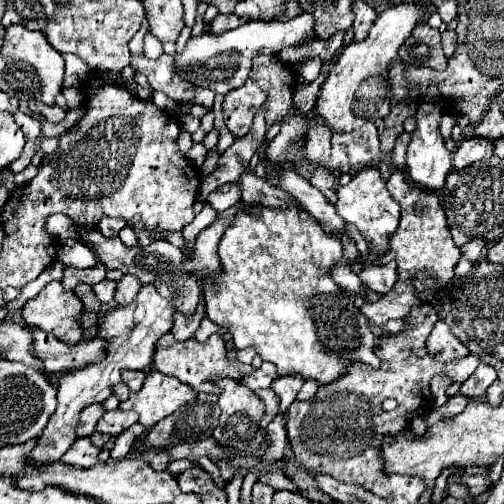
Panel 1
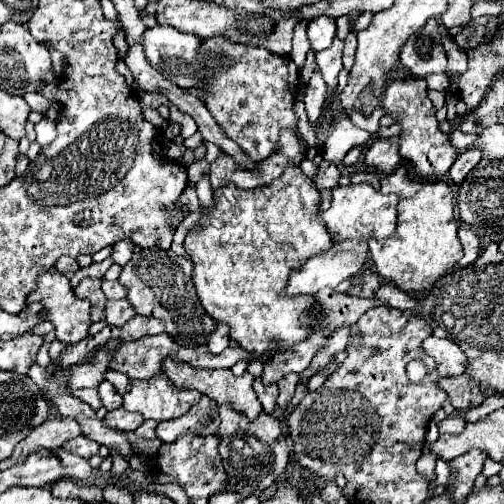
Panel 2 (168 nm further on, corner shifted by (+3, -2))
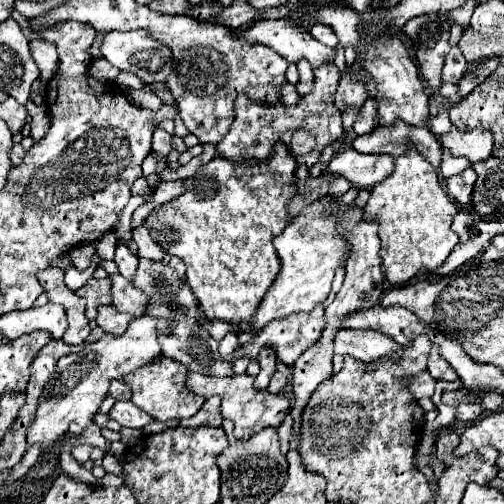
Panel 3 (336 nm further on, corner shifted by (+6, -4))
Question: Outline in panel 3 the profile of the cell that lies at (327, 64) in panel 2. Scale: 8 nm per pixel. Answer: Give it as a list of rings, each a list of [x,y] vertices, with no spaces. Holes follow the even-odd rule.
[[[322,64],[320,68],[314,68],[314,90],[308,96],[302,96],[298,104],[286,106],[282,102],[276,104],[264,104],[264,102],[250,102],[248,94],[238,94],[234,102],[234,122],[230,126],[230,132],[222,138],[222,142],[216,148],[216,156],[224,156],[228,160],[242,160],[242,158],[268,158],[272,152],[272,146],[276,142],[290,144],[294,130],[308,130],[314,140],[314,154],[296,154],[296,162],[304,166],[314,166],[318,162],[318,152],[322,152],[328,144],[336,142],[342,136],[342,118],[334,106],[334,94],[340,80],[340,70],[334,64]]]

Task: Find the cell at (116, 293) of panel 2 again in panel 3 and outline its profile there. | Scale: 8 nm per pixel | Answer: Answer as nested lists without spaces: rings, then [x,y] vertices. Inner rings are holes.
[[[120,274],[110,276],[112,278],[112,298],[114,298],[114,306],[120,312],[128,312],[132,316],[144,316],[146,308],[150,304],[150,298],[146,294],[142,294],[140,288],[136,288],[132,282],[128,282],[126,278],[120,278]]]

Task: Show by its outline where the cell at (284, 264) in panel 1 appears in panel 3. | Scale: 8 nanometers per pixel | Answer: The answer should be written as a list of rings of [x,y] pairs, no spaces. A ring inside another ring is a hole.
[[[282,142],[274,146],[270,160],[232,162],[214,158],[184,180],[184,194],[162,204],[146,218],[156,244],[170,256],[184,260],[186,282],[208,320],[218,318],[234,324],[244,320],[250,324],[280,270],[272,236],[280,234],[290,222],[286,204],[296,194],[290,184],[296,160]]]

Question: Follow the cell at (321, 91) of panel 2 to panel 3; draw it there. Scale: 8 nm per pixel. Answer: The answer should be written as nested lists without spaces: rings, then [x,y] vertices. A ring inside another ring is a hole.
[[[300,60],[298,64],[298,74],[300,74],[300,80],[296,84],[296,90],[300,96],[306,96],[312,92],[312,86],[314,86],[314,74],[312,74],[312,66],[308,66],[308,62]]]

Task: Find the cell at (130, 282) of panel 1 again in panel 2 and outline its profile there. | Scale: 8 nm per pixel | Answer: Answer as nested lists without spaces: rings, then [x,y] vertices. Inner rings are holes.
[[[107,300],[105,306],[105,316],[107,316],[107,324],[113,326],[121,326],[127,320],[131,320],[137,312],[131,308],[129,300]]]

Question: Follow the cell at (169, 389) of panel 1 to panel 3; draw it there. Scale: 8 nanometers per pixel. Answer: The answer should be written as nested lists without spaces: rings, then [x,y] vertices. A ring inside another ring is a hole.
[[[162,356],[162,358],[148,362],[148,366],[142,366],[140,370],[126,374],[124,382],[132,390],[132,402],[140,410],[150,414],[154,420],[172,420],[172,418],[180,420],[180,418],[194,416],[200,410],[200,406],[204,404],[202,396],[198,396],[186,388],[186,374],[188,374],[188,368],[184,364]]]

